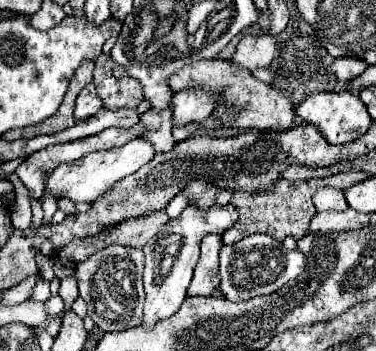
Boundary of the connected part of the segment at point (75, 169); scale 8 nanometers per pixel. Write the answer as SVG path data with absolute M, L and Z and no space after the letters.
M135 138L125 146L119 148L111 148L111 150L99 150L99 152L91 152L89 156L83 156L75 162L69 164L61 164L49 178L45 184L45 190L55 198L67 198L71 202L87 202L93 204L95 200L99 200L101 196L105 196L107 192L111 192L113 184L133 172L137 172L143 164L149 162L149 158L155 156L155 150L151 148L149 142L145 142L143 138Z

